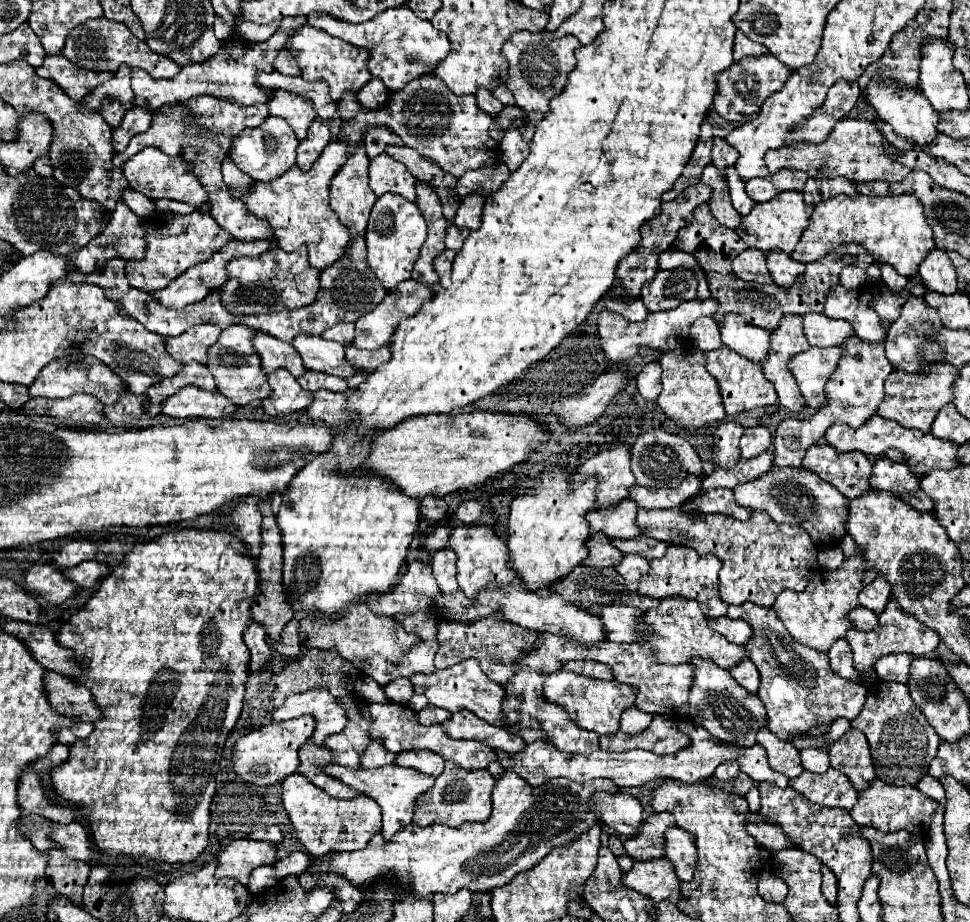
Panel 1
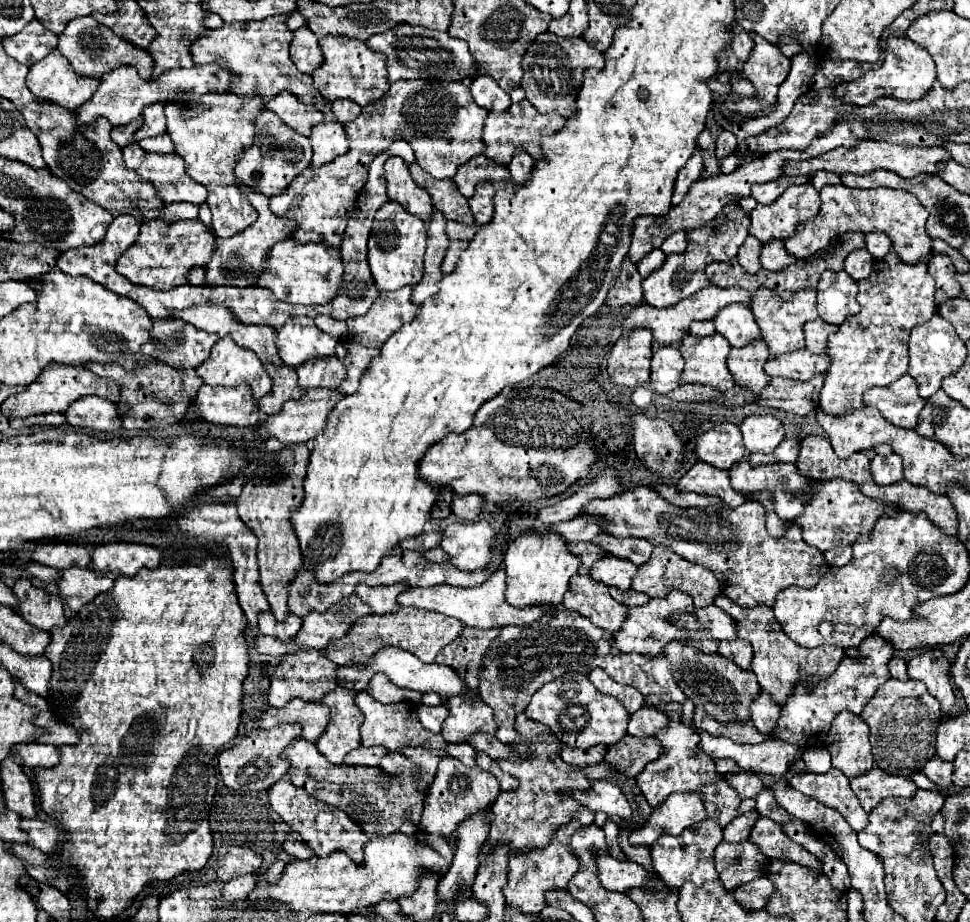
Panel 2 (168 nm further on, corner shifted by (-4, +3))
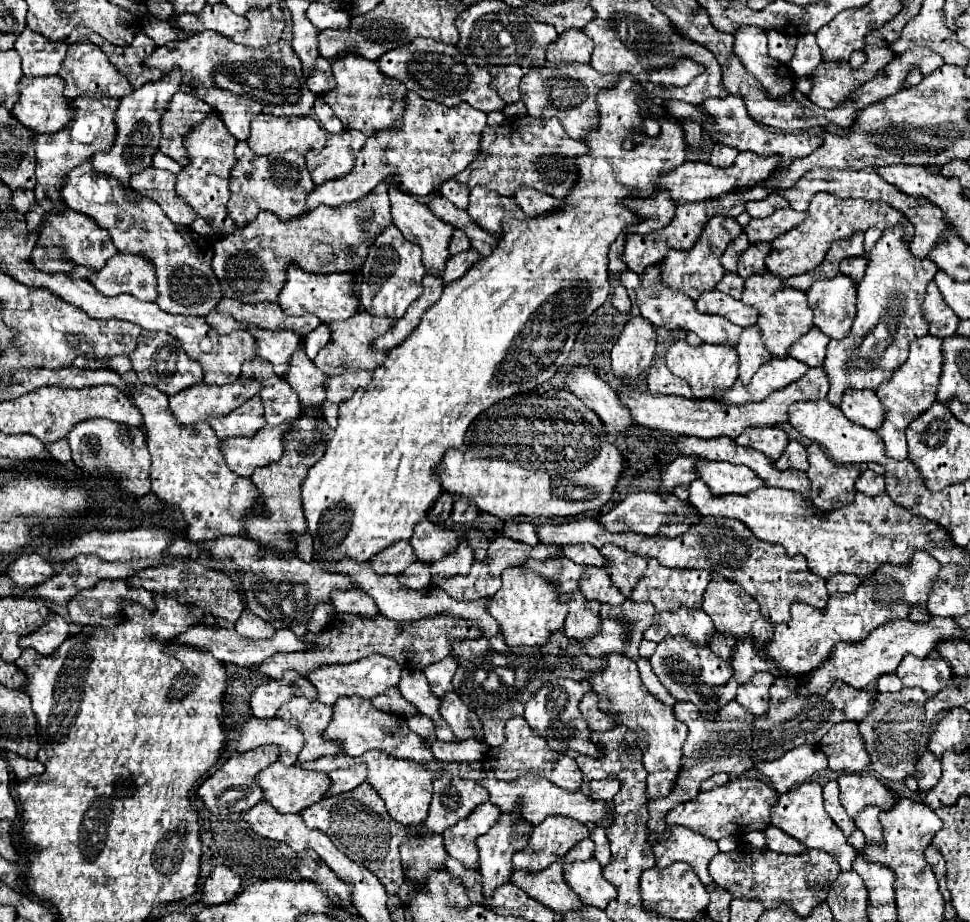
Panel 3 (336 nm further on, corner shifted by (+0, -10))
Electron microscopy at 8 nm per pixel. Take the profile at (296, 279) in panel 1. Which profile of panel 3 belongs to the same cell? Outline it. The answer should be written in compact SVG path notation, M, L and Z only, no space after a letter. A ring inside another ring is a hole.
M290 264L286 268L286 274L288 280L278 294L278 304L284 314L302 316L310 312L328 324L334 320L346 320L358 312L354 294L350 294L350 274L312 274L296 264Z

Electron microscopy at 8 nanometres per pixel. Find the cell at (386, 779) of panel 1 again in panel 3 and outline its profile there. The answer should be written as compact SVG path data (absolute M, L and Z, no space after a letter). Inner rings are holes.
M280 760L270 764L270 768L262 770L262 774L258 774L256 782L264 790L264 800L268 800L282 814L298 814L304 808L308 808L310 804L322 800L326 796L326 792L330 790L330 784L332 784L330 778L322 772L306 770L306 768L296 766L296 764L284 766Z

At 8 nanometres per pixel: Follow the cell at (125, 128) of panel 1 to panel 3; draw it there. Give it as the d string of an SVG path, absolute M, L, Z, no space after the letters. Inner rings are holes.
M182 90L174 94L160 122L160 152L186 166L186 148L182 146L182 134L186 134L186 130L190 130L194 122L202 122L202 118L206 118L206 114L210 112L212 108L192 94L184 94Z

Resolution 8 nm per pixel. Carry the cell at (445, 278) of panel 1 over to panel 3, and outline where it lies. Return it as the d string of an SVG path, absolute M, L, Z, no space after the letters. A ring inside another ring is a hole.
M474 248L466 250L466 252L458 254L458 256L448 258L446 268L444 268L444 272L442 272L442 280L448 284L448 282L452 282L452 280L462 278L462 276L466 274L466 270L468 270L478 258L480 258L480 254L478 254L478 250L474 250Z

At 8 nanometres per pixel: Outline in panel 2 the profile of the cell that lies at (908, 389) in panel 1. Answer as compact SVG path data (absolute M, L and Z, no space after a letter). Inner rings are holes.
M904 375L888 387L870 387L864 393L864 405L876 407L882 417L896 427L914 429L926 401L918 395L916 381L910 375Z

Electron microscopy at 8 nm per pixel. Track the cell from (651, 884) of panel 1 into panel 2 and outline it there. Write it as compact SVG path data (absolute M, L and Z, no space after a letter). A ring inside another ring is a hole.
M596 853L596 865L598 865L598 879L602 887L608 891L628 891L632 887L642 887L650 875L644 871L642 865L632 861L618 861L610 857L608 853Z

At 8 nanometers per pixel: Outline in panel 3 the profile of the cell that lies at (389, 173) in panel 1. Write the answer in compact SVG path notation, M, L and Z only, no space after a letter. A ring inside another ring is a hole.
M390 188L388 190L388 196L390 196L390 210L392 210L392 222L394 226L404 234L404 238L408 242L414 242L422 248L422 262L428 270L438 270L442 272L442 266L446 264L446 258L450 258L450 252L448 252L448 242L452 238L452 232L454 228L446 222L442 222L440 218L436 218L426 204L420 204L412 194L406 194L404 190L400 188Z

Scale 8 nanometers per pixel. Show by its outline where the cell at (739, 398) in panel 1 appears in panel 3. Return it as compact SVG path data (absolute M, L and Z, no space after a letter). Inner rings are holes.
M756 326L744 328L742 338L740 338L738 346L736 346L736 352L738 352L738 358L740 358L738 380L742 384L748 384L750 378L756 374L756 370L772 358L772 354L764 348Z

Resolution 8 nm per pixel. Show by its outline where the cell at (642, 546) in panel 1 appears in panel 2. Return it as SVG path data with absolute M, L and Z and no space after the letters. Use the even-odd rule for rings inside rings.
M600 533L598 537L594 537L594 545L606 549L608 555L632 561L634 565L642 565L652 555L652 545L646 539L618 539Z

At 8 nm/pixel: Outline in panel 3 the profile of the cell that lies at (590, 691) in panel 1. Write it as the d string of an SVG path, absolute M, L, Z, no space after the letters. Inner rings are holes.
M554 680L546 686L542 686L538 690L538 694L534 694L534 698L530 698L530 702L526 704L526 712L524 712L524 720L528 722L528 726L540 734L542 738L546 738L548 746L556 752L578 752L578 754L586 754L586 756L600 756L602 750L598 744L594 744L590 740L592 732L586 724L586 718L582 716L578 704L584 696L586 688L580 682L574 680Z

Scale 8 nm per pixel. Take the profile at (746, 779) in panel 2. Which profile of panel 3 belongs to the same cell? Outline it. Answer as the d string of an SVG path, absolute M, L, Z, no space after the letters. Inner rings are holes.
M740 776L736 780L730 780L724 786L712 788L708 792L700 792L694 800L678 804L670 814L666 816L666 832L648 832L648 842L656 844L664 834L668 834L674 826L684 826L690 828L710 840L720 840L724 836L746 836L750 830L764 830L770 826L770 808L774 806L778 794L774 788L766 786L758 778L746 778Z

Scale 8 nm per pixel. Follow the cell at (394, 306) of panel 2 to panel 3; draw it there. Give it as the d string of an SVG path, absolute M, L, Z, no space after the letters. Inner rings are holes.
M360 310L358 314L354 314L352 318L348 318L346 322L332 322L332 338L330 342L318 352L318 356L314 358L314 364L326 372L328 376L332 376L332 368L362 368L362 370L374 370L378 366L382 366L382 362L386 360L388 352L376 350L372 346L372 342L386 334L390 328L394 326L394 318L390 316L372 316L364 310Z

